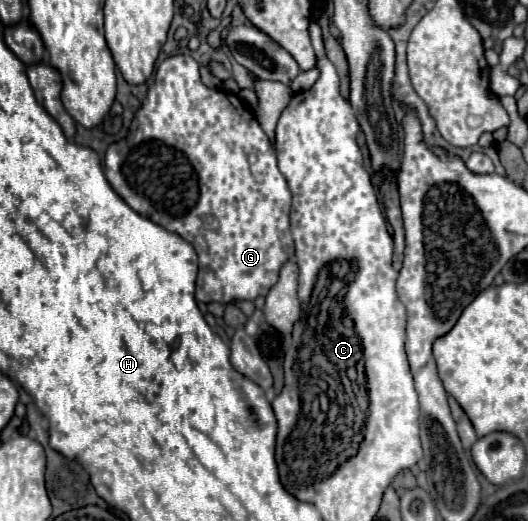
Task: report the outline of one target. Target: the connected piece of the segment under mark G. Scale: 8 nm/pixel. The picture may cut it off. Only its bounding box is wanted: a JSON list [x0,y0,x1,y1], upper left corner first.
[104,55,294,305]

